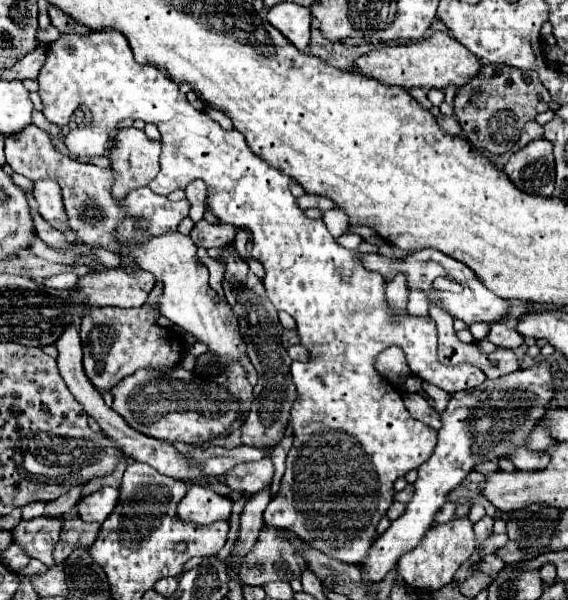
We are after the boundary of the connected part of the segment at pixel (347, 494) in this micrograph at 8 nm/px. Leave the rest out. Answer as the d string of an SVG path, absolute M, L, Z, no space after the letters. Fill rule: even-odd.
M102 29L102 31L90 31L88 35L76 35L76 33L62 33L58 41L50 43L48 49L46 49L46 63L44 67L40 69L40 75L38 75L38 93L40 93L40 99L42 99L42 113L44 117L54 123L54 125L68 125L72 113L86 105L90 107L90 113L92 113L92 123L86 125L84 129L72 129L70 135L64 139L66 147L76 153L76 155L86 155L86 157L92 157L92 155L106 155L106 143L108 143L108 129L116 129L116 123L124 121L124 119L142 120L144 123L154 123L158 129L160 129L161 141L162 141L162 153L160 156L160 171L158 177L154 179L154 183L150 183L150 189L156 191L158 195L170 195L172 191L176 189L186 189L194 179L202 179L208 187L208 199L206 199L206 205L210 209L212 215L216 215L222 223L240 223L240 227L248 227L252 231L252 237L254 237L254 249L250 251L250 259L256 259L264 265L266 269L266 277L264 277L264 287L266 287L266 293L268 293L268 299L274 303L274 307L278 311L286 311L294 317L296 325L298 325L298 335L300 335L300 343L308 349L310 353L310 359L306 363L300 363L300 361L294 361L290 371L292 371L292 379L294 379L294 385L298 389L298 399L292 407L292 415L290 415L290 425L294 429L294 445L286 457L286 473L282 477L282 483L280 483L280 489L276 493L276 497L270 501L270 505L266 507L264 511L264 521L268 525L276 525L280 529L288 529L292 533L296 533L302 541L310 543L314 549L326 553L328 557L334 557L342 563L348 563L348 565L358 565L360 561L364 561L364 557L368 555L368 549L372 545L372 541L376 539L376 525L378 521L382 519L382 515L386 515L388 507L392 505L392 497L394 497L394 481L398 477L404 477L408 471L412 471L414 467L420 467L426 459L430 459L430 451L434 451L434 443L438 443L438 431L434 431L432 427L416 421L410 417L410 413L406 411L404 407L404 401L402 401L402 395L384 379L376 373L374 369L374 357L384 351L388 345L398 345L404 349L406 353L406 361L410 365L410 371L412 375L424 379L424 381L430 381L433 385L440 387L449 394L454 394L458 391L466 391L466 389L474 389L478 385L482 385L486 381L486 375L482 373L482 369L478 369L476 365L442 365L436 357L436 325L430 317L412 317L412 315L400 315L400 317L392 317L390 315L390 309L388 309L388 303L386 303L386 297L384 297L384 279L382 275L378 273L372 273L372 271L366 271L360 263L360 253L358 251L348 251L344 249L342 245L338 245L334 241L334 237L326 231L324 223L322 221L314 221L314 219L308 219L302 209L298 209L296 205L296 199L294 195L290 193L290 177L286 177L282 171L270 167L266 161L262 161L258 155L254 155L250 151L250 147L246 145L246 139L242 137L242 133L238 133L236 129L232 131L226 131L222 129L216 121L212 121L204 111L196 111L186 95L180 93L180 87L168 79L162 71L158 71L156 67L152 65L140 65L134 61L134 55L132 55L132 49L128 45L128 39L120 33L120 31L114 31L114 29ZM68 47L74 47L74 53L68 53Z

